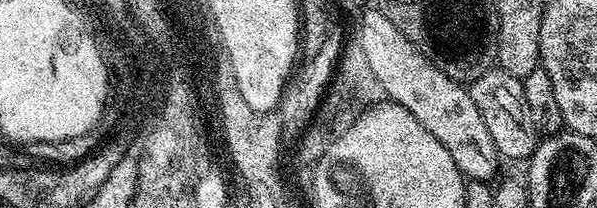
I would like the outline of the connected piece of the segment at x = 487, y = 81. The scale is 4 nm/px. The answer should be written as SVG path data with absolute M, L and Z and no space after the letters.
M496 66L481 74L481 78L470 81L469 91L473 102L477 102L477 110L481 110L481 118L485 118L485 126L489 126L489 138L493 138L500 157L504 161L520 162L531 157L537 143L537 129L525 102L522 79Z

